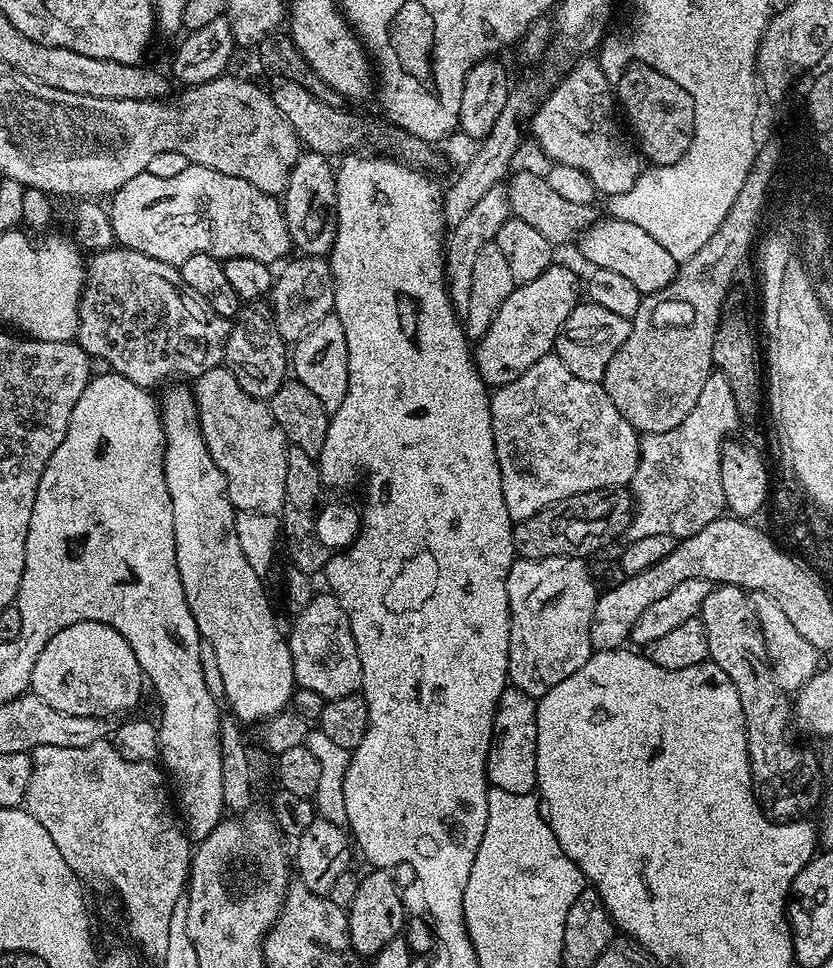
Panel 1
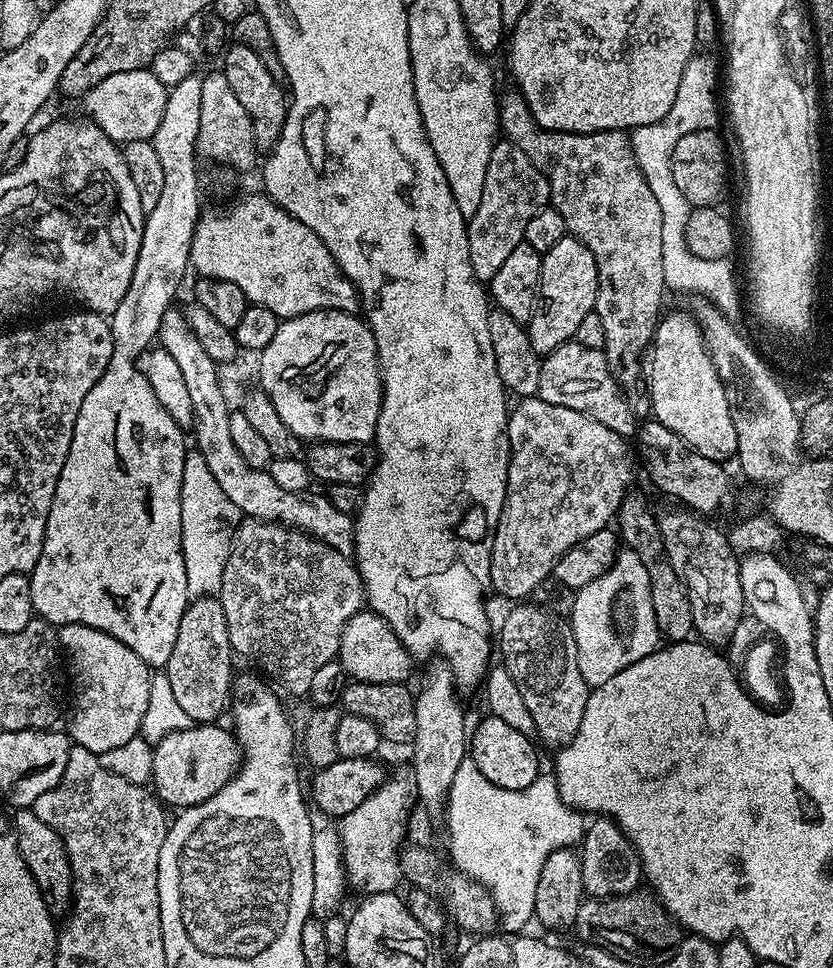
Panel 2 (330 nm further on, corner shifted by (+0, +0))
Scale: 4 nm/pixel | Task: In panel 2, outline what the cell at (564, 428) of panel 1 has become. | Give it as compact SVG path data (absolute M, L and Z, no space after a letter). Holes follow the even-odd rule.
M539 395L525 396L517 404L520 405L517 408L515 405L508 417L508 485L492 547L490 585L493 593L496 591L512 600L508 602L531 597L532 591L553 575L558 558L562 558L570 546L613 523L621 502L633 487L632 475L637 464L633 449L632 452L628 449L629 441L610 430L610 426L602 426L602 422L578 410L570 410L570 406L554 406L554 402L541 400Z

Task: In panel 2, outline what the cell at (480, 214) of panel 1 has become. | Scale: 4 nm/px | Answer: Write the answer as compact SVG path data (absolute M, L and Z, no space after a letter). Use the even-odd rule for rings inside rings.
M507 138L494 144L486 167L481 205L468 220L470 264L481 282L492 281L494 274L498 274L498 269L513 253L514 246L524 243L524 231L530 218L534 218L540 208L549 207L551 195L548 180L526 153Z

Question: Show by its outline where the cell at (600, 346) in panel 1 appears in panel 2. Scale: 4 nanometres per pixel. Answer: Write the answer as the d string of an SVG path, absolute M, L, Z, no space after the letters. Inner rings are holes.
M569 342L547 353L540 361L538 395L541 400L554 402L554 406L570 406L570 410L578 410L602 422L602 426L610 426L610 430L619 436L632 438L637 435L638 418L613 378L608 359L601 349Z

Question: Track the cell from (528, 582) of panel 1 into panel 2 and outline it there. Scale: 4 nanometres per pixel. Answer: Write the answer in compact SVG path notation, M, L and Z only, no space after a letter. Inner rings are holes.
M520 602L508 612L504 625L498 628L498 652L504 655L503 667L514 678L522 698L526 702L526 710L530 710L530 718L535 735L548 744L563 746L570 743L578 734L582 720L586 714L586 702L590 691L586 678L582 678L582 670L578 668L578 646L574 642L571 623L557 612L541 608L535 602Z

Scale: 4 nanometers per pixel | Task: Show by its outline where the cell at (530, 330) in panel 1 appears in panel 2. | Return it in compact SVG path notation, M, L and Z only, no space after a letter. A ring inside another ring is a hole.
M571 234L564 237L540 257L540 299L536 313L526 327L530 346L541 354L552 352L575 337L578 325L593 312L598 294L598 266L594 254Z

